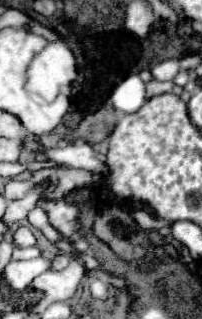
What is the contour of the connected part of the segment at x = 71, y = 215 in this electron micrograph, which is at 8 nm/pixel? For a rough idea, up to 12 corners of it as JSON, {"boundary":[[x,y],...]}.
{"boundary":[[40,201],[50,223],[66,241],[80,239],[78,207]]}

